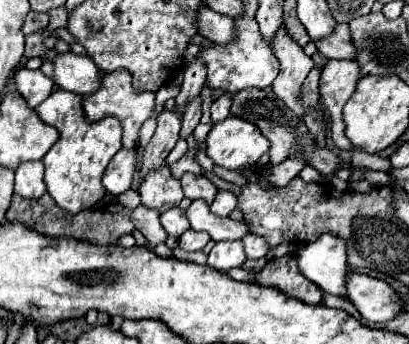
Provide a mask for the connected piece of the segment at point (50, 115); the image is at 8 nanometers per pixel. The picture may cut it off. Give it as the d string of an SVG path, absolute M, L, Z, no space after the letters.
M63 89L51 93L37 109L37 115L59 131L59 141L43 157L45 163L45 185L47 193L55 203L69 211L79 213L93 207L105 195L102 177L111 157L121 149L121 123L117 117L105 117L97 123L85 119L81 97L77 93L67 93Z

